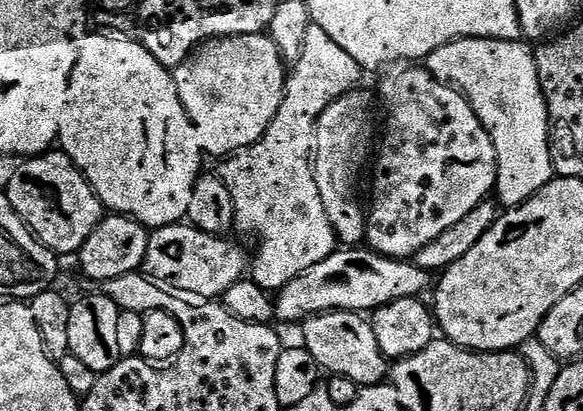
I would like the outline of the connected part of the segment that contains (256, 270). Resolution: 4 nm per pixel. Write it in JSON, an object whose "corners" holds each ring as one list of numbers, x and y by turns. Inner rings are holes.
{"corners":[[314,23,307,29,307,38,303,41,303,53,299,57,297,63,292,64,291,70,288,72,285,81,285,100,279,105,279,113,275,113,275,117,271,121,271,125,266,129,265,135,257,143,252,143,246,147,244,151,239,151,235,155,230,155,224,160,225,163,219,168,221,180,227,185,227,189,231,193,231,201,235,205,235,213,237,214,236,226,242,227,249,235,257,238,257,256,251,259,251,278,262,287,264,291,276,293,281,290,283,285,287,285,287,281,291,281,295,277,299,277,301,271,311,269,311,265,319,265,319,261,323,261,327,257,331,257,333,251,338,250,339,240,336,232,333,231,333,225,327,215,327,209,323,203,323,197,319,193,319,185,317,179,313,175,313,160,315,158,315,148,317,146,317,122,335,100,343,97,349,91,354,90,358,86,357,83,363,76,363,68,355,61,355,57,349,56,341,46,335,45,335,41,331,41,331,37,327,37,324,29,319,29,319,25]]}

